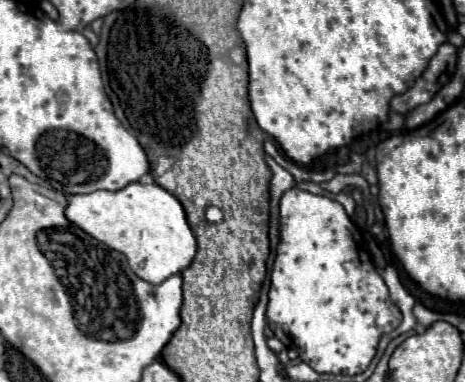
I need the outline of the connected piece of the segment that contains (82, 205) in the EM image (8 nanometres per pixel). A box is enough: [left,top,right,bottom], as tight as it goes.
[65,183,197,285]

